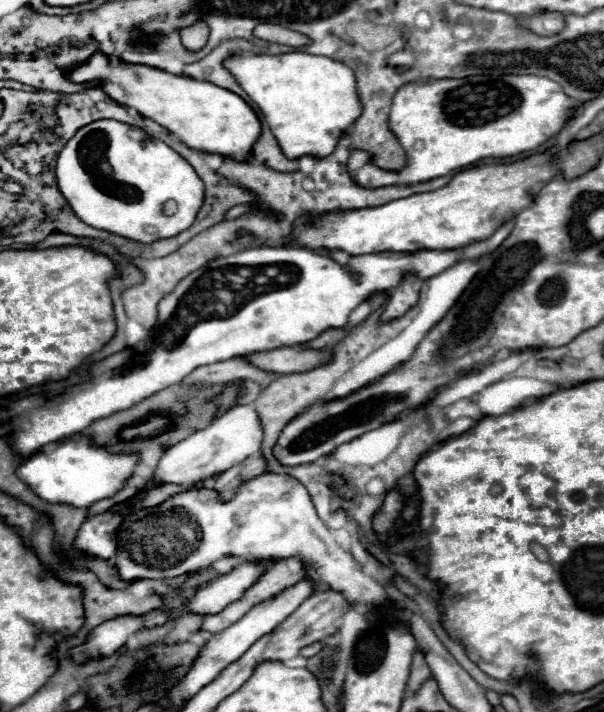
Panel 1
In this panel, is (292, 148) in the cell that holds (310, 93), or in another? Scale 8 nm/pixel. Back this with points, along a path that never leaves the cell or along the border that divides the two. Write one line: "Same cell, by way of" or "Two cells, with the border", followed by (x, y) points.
Same cell, by way of (290, 148)

